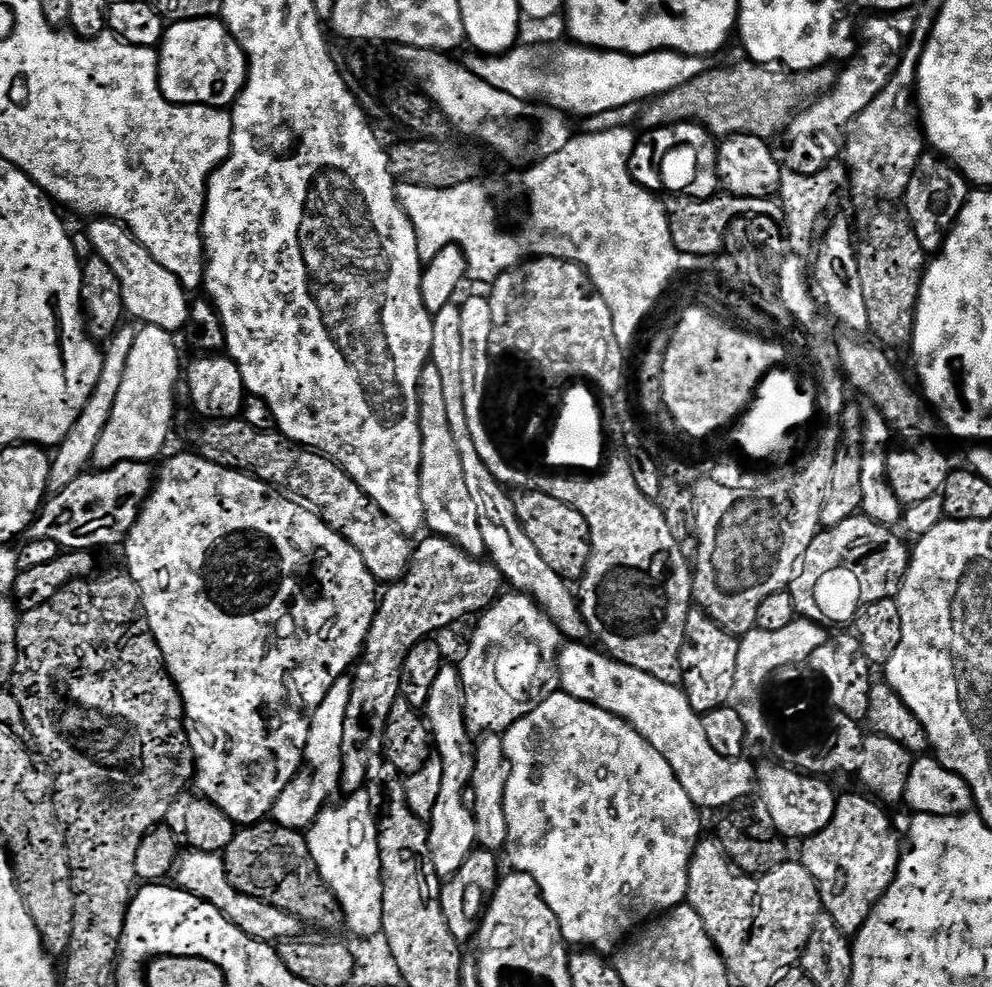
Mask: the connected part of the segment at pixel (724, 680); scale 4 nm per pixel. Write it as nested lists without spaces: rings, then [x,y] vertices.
[[[693,610],[686,618],[686,630],[682,642],[682,687],[690,706],[701,714],[725,707],[734,696],[734,665],[738,662],[739,639],[731,636],[718,622],[714,622],[706,613]]]

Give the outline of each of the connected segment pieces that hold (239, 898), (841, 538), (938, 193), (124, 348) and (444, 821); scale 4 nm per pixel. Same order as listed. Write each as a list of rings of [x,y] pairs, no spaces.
[[[185,851],[174,869],[174,884],[175,887],[202,898],[202,902],[210,902],[214,910],[234,922],[234,926],[238,926],[238,930],[242,930],[250,938],[275,945],[277,942],[295,940],[301,935],[302,923],[297,916],[286,914],[286,910],[278,910],[278,906],[270,906],[258,898],[250,898],[250,894],[234,890],[226,874],[223,855],[215,852]]]
[[[863,514],[817,532],[786,589],[794,598],[797,617],[828,626],[851,625],[865,604],[899,596],[910,548],[900,541],[901,533],[897,532]]]
[[[926,154],[918,162],[910,178],[910,186],[906,186],[904,191],[902,205],[926,254],[935,254],[943,248],[948,231],[956,225],[958,214],[962,214],[962,206],[968,201],[969,195],[968,180],[947,160],[936,154]]]
[[[121,326],[113,334],[112,339],[103,345],[104,361],[102,362],[102,375],[98,377],[98,386],[94,386],[94,394],[90,394],[90,402],[86,402],[86,406],[82,406],[82,414],[78,414],[78,422],[74,422],[74,426],[70,426],[70,434],[66,434],[66,438],[62,438],[62,442],[56,445],[51,453],[52,465],[48,479],[49,493],[66,490],[66,486],[70,486],[70,482],[74,482],[74,478],[78,478],[82,473],[89,471],[94,456],[94,446],[98,446],[98,441],[102,438],[102,430],[106,430],[106,422],[110,422],[110,410],[114,410],[114,402],[118,398],[118,390],[122,386],[122,374],[126,374],[126,362],[130,359],[130,349],[134,346],[137,329],[128,327]]]
[[[445,666],[438,670],[438,679],[434,681],[430,690],[426,723],[430,729],[430,740],[434,745],[435,755],[442,762],[442,791],[438,794],[434,814],[427,825],[428,845],[432,851],[434,870],[441,878],[450,878],[477,847],[476,818],[473,809],[466,803],[470,756],[469,753],[468,756],[464,753],[463,740],[470,736],[470,729],[464,722],[464,687],[460,681],[459,667]]]

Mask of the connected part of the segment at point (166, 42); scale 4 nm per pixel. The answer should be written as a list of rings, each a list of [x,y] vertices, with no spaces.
[[[220,18],[169,23],[158,45],[158,55],[160,89],[172,104],[206,104],[227,109],[236,103],[248,80],[246,54]]]

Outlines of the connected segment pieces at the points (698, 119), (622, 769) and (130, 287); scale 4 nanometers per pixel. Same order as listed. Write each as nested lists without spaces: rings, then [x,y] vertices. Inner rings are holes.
[[[743,62],[733,68],[709,67],[698,78],[655,97],[641,111],[639,123],[645,129],[662,128],[666,124],[698,123],[713,137],[754,134],[771,141],[785,131],[797,111],[827,94],[836,84],[837,69],[832,66],[790,72],[779,66]]]
[[[562,690],[550,694],[530,714],[518,718],[502,733],[502,751],[508,765],[508,781],[504,795],[506,810],[506,826],[508,827],[508,842],[506,853],[512,859],[511,867],[518,872],[530,874],[534,882],[538,882],[540,893],[544,896],[546,906],[554,910],[554,918],[558,918],[558,926],[564,935],[564,943],[569,946],[587,946],[591,951],[601,954],[612,954],[621,947],[641,926],[647,925],[653,918],[665,912],[671,912],[688,899],[688,883],[690,882],[690,864],[696,845],[702,839],[700,833],[701,809],[682,790],[682,782],[670,770],[670,762],[623,720],[590,702],[582,702]]]
[[[96,218],[87,225],[86,231],[92,251],[104,259],[106,266],[114,270],[118,277],[118,283],[122,286],[122,302],[124,311],[129,317],[140,320],[141,325],[149,324],[158,326],[162,330],[176,334],[186,326],[188,315],[190,314],[190,296],[189,293],[166,270],[166,266],[161,266],[154,254],[138,242],[138,238],[129,228],[125,228],[118,220],[111,218]]]

